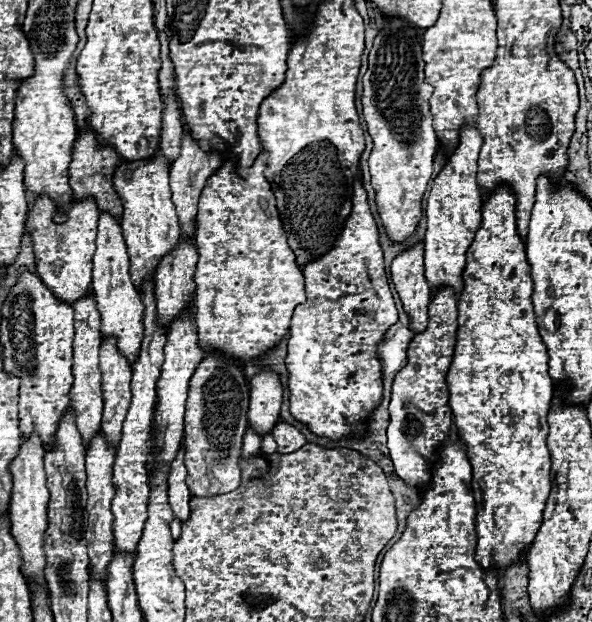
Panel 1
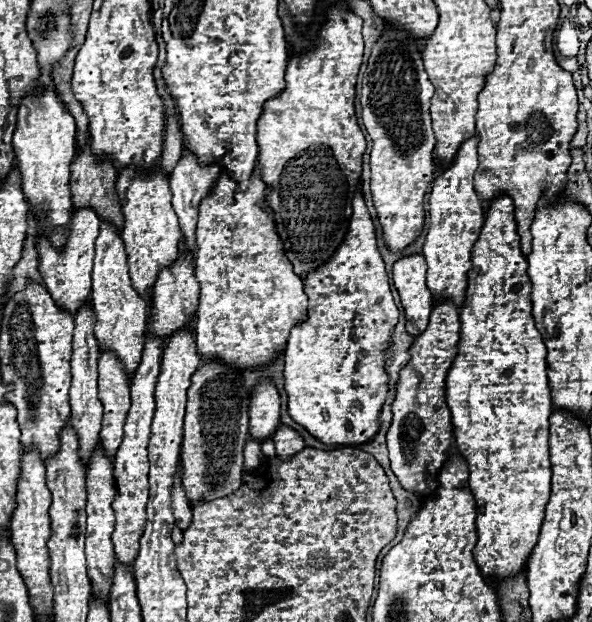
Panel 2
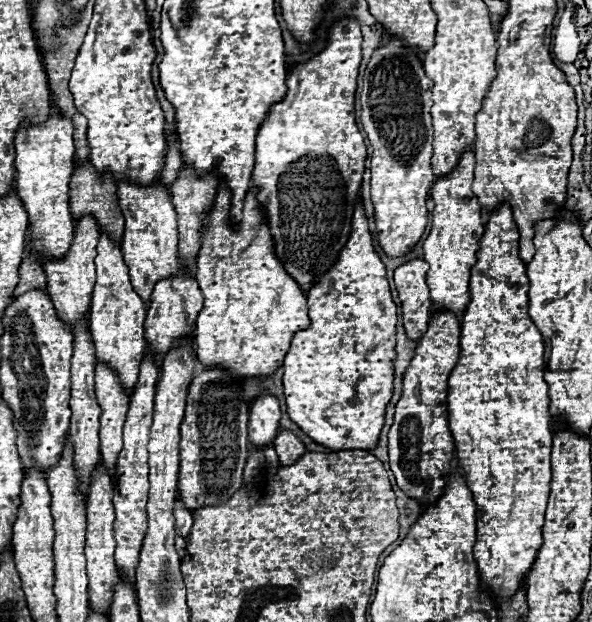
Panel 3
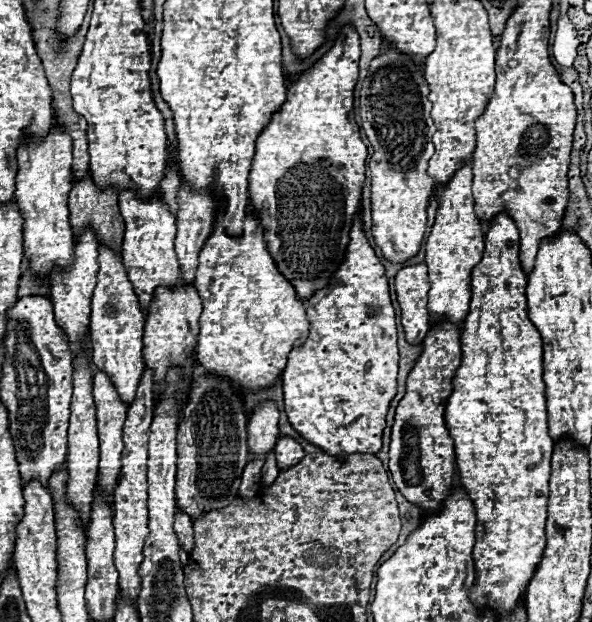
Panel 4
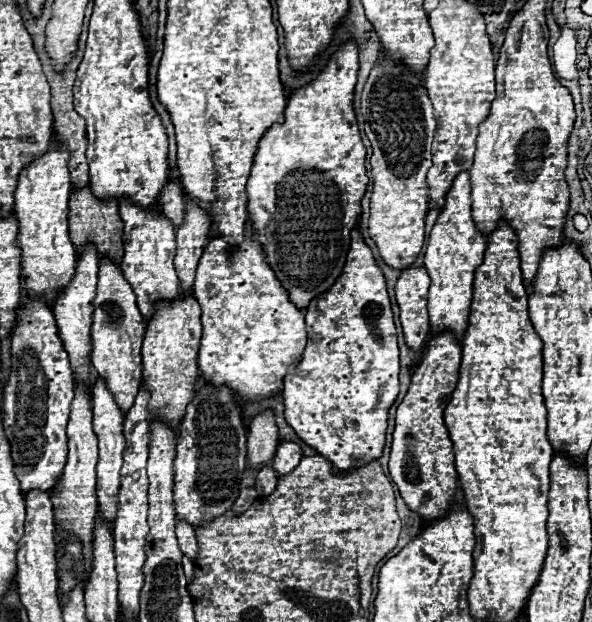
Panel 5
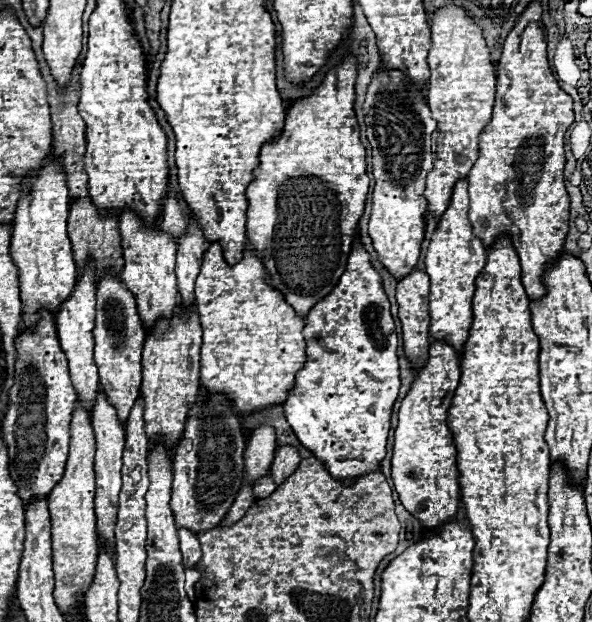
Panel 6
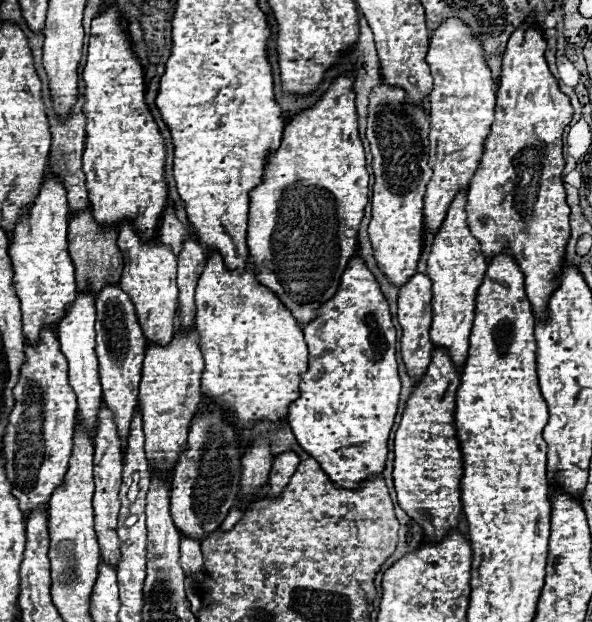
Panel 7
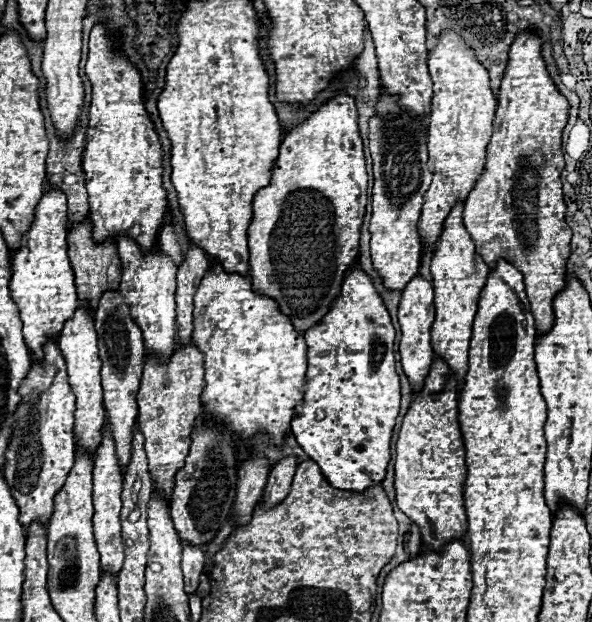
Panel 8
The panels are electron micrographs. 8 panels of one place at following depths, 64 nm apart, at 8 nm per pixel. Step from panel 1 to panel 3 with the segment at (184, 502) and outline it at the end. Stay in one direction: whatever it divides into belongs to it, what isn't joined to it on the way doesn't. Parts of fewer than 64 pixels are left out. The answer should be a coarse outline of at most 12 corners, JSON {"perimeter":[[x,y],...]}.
{"perimeter":[[180,500],[174,504],[176,534],[188,538],[192,514]]}

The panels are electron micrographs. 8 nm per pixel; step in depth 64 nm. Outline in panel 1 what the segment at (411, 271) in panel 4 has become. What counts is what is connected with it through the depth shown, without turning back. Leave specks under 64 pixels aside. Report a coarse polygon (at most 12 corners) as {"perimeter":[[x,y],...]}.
{"perimeter":[[422,244],[398,254],[392,282],[410,316],[424,332],[432,288],[424,278]]}

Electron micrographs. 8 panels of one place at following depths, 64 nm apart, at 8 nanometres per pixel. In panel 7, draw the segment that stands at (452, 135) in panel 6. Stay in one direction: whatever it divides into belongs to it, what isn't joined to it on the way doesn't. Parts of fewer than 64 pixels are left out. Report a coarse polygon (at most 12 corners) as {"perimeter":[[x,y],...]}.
{"perimeter":[[460,18],[434,30],[426,62],[430,160],[424,232],[470,186],[496,84]]}

